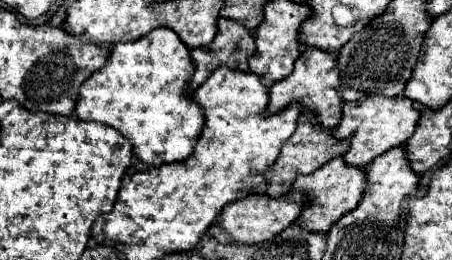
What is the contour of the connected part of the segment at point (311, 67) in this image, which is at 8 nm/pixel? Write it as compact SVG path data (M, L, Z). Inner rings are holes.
M308 47L302 51L298 61L294 63L294 71L268 89L270 101L266 107L266 115L274 115L274 113L286 109L288 103L290 105L300 103L302 109L308 109L316 115L322 129L326 129L326 131L334 129L340 123L340 115L342 115L342 99L336 93L338 81L340 81L340 75L336 71L336 55Z

